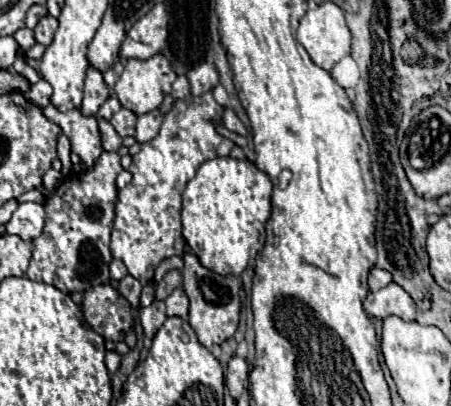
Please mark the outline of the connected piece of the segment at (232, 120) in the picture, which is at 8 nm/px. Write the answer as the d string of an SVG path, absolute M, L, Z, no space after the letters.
M225 108L225 110L223 110L221 122L223 122L223 126L225 126L227 130L231 130L231 132L235 132L235 134L241 134L241 136L248 135L247 128L241 124L241 120L237 118L237 114L235 114L231 108Z

